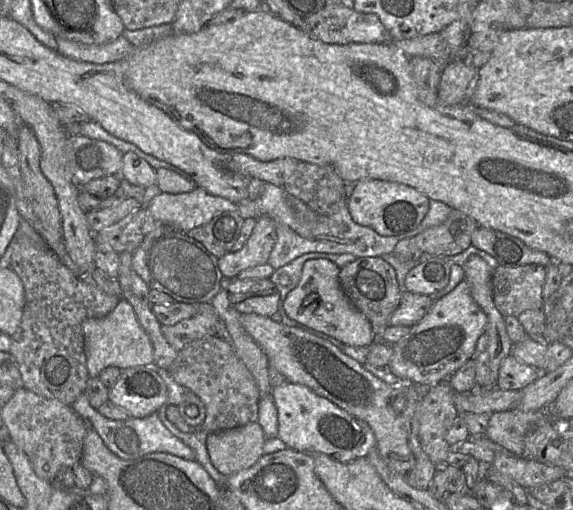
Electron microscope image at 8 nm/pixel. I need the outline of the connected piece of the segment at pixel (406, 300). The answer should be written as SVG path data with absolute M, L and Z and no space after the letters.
M403 291L398 308L389 319L389 326L413 326L431 309L433 298Z

